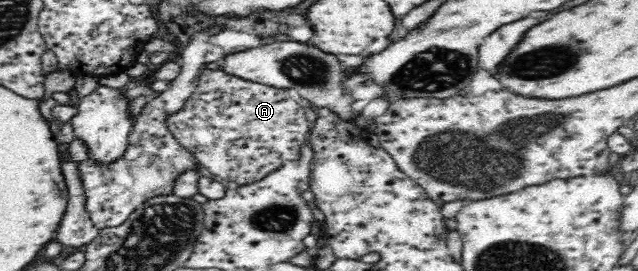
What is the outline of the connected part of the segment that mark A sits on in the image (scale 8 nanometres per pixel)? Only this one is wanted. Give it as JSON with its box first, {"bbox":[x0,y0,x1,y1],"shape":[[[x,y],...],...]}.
{"bbox":[166,69,311,187],"shape":[[[209,69],[201,71],[197,83],[186,104],[166,117],[166,124],[177,142],[187,148],[196,161],[207,167],[221,182],[239,187],[253,185],[265,179],[271,171],[277,171],[279,167],[299,159],[311,129],[303,112],[303,99],[297,90],[279,89],[237,78],[222,70]]]}

